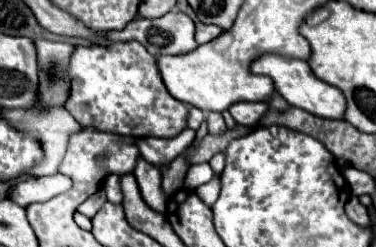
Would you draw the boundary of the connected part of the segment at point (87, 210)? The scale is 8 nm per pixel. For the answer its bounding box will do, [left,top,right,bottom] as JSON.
[78,188,106,218]

